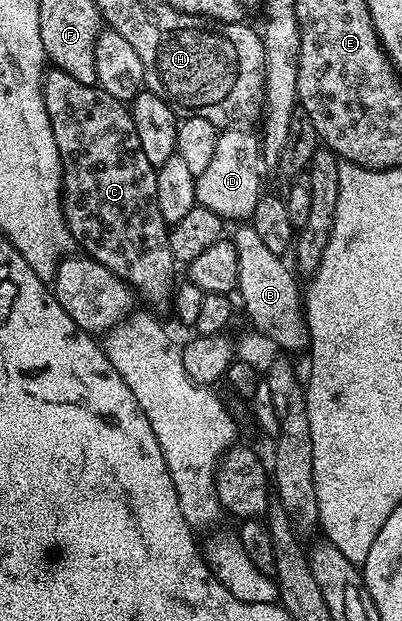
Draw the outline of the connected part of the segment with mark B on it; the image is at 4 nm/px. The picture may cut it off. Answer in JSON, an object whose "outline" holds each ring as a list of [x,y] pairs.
{"outline":[[[239,224],[234,227],[233,241],[237,250],[237,276],[239,285],[237,295],[243,301],[243,310],[251,321],[250,329],[263,333],[277,344],[280,351],[303,350],[309,346],[307,324],[304,311],[301,309],[301,292],[297,290],[296,275],[283,263],[280,255],[269,252],[265,244],[261,244],[261,236],[257,236],[250,224]]]}

